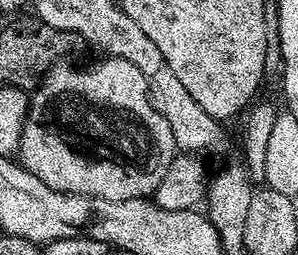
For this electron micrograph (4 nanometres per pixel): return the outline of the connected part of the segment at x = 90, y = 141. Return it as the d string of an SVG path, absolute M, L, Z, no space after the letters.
M111 56L105 57L103 60L105 62L96 62L89 70L71 70L70 67L64 66L68 64L57 64L49 70L47 76L41 80L40 85L31 91L28 100L28 115L24 121L22 136L20 137L18 161L31 174L38 176L38 180L42 180L42 184L46 184L63 194L81 194L82 196L94 196L102 200L148 198L155 195L158 184L162 184L162 180L166 176L166 168L170 168L172 159L178 153L174 132L168 121L157 112L156 104L150 97L146 76L142 76L142 72L138 72L138 68L134 68L134 64L130 64L130 60L122 60Z

